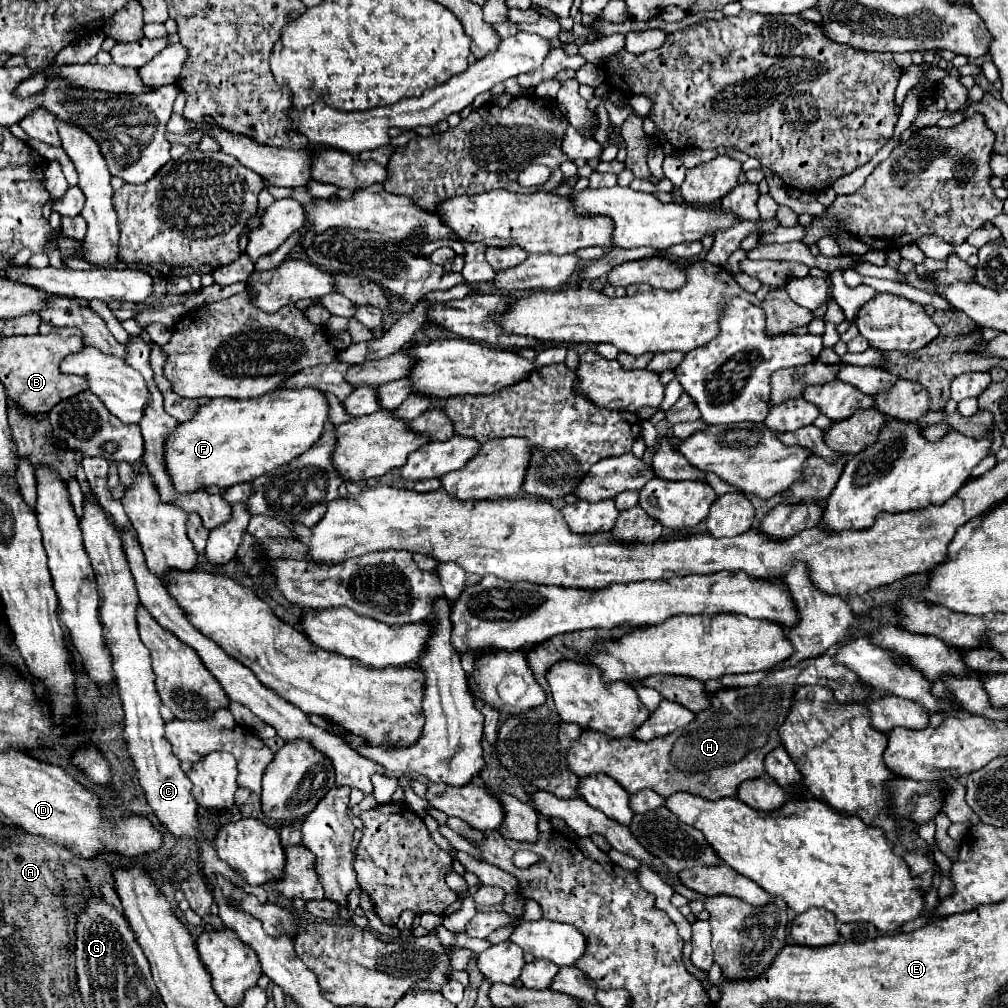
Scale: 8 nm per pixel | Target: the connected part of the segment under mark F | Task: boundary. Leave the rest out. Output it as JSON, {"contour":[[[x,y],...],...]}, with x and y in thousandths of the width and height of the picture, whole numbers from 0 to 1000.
{"contour":[[[272,387],[262,391],[260,395],[246,395],[242,399],[234,399],[232,395],[214,395],[206,401],[198,403],[188,419],[181,419],[163,438],[163,460],[171,474],[175,488],[188,490],[198,484],[216,482],[220,486],[250,478],[258,470],[270,468],[290,454],[302,450],[308,442],[312,442],[321,427],[325,417],[325,397],[315,387]]]}

